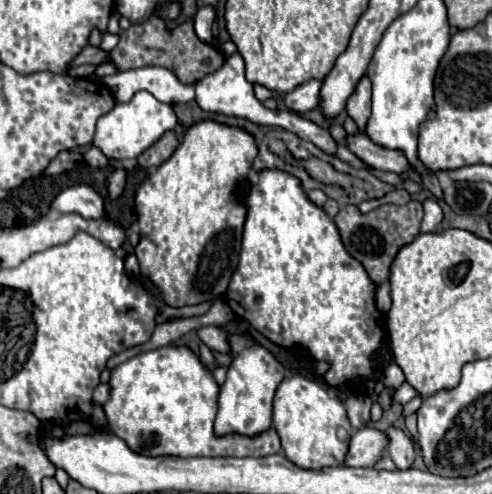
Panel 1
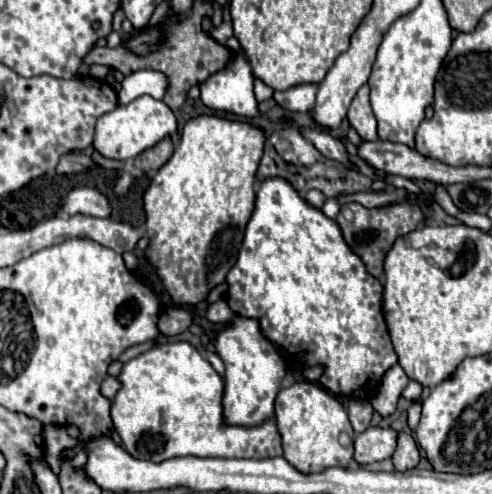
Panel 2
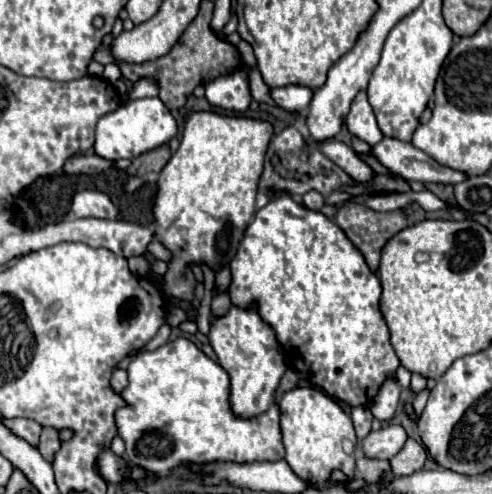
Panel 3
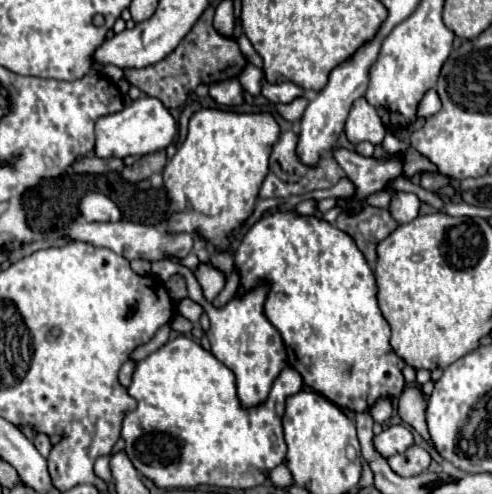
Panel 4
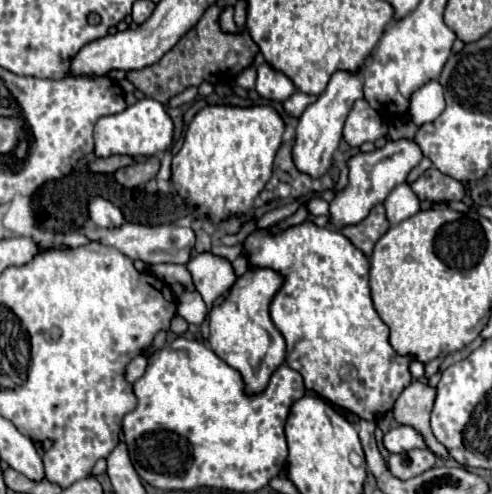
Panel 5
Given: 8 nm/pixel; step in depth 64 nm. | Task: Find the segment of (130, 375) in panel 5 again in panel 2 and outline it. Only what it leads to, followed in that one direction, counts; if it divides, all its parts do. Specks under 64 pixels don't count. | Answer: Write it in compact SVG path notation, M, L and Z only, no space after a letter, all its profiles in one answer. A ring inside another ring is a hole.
M108 376L103 381L100 392L104 392L104 396L108 396L108 398L114 398L116 392L120 390L120 386L122 386L122 384L118 381L117 377Z

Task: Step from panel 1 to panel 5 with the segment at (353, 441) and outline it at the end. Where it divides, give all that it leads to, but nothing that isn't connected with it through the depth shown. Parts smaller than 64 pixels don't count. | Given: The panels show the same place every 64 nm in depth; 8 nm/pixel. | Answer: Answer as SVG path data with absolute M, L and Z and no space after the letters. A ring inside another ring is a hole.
M396 426L384 436L384 446L388 452L408 452L412 448L426 448L424 436L412 426Z

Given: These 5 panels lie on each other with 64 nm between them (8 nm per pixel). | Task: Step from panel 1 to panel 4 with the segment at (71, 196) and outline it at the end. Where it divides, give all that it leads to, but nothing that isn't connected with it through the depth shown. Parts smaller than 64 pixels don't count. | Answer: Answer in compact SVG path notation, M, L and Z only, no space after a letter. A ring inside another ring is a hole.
M90 192L80 202L80 212L88 222L118 222L120 208L104 194Z

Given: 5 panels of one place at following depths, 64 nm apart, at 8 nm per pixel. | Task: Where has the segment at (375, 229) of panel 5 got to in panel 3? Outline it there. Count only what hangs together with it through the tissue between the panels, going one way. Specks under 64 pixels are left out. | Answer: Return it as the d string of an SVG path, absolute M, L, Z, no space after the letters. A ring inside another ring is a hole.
M344 204L336 212L336 224L362 252L362 256L366 258L366 264L376 272L380 264L382 246L396 232L400 232L400 228L408 226L408 220L402 214L402 210L376 212L362 204Z

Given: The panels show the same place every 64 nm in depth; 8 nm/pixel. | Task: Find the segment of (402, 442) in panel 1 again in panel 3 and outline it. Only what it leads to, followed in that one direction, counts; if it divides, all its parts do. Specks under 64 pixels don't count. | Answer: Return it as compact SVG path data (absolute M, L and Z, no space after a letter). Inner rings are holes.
M408 438L404 448L390 460L390 466L396 476L410 476L414 472L424 470L426 458L428 458L428 454L426 454L424 446L418 444L416 440Z

